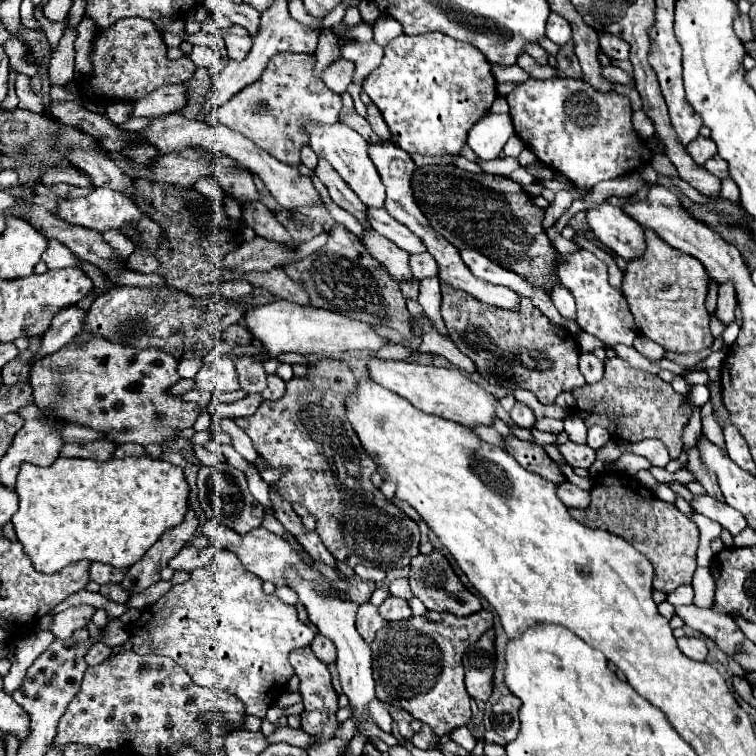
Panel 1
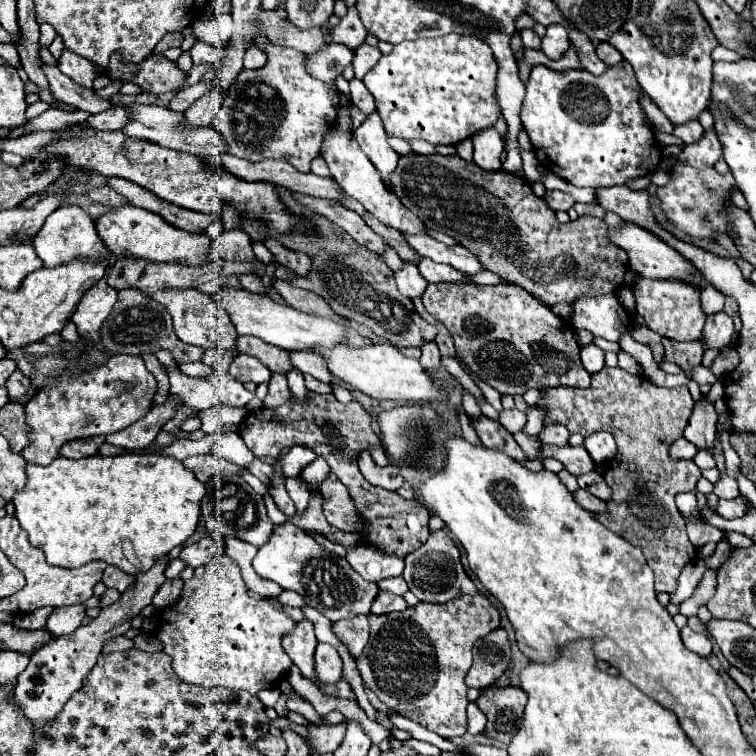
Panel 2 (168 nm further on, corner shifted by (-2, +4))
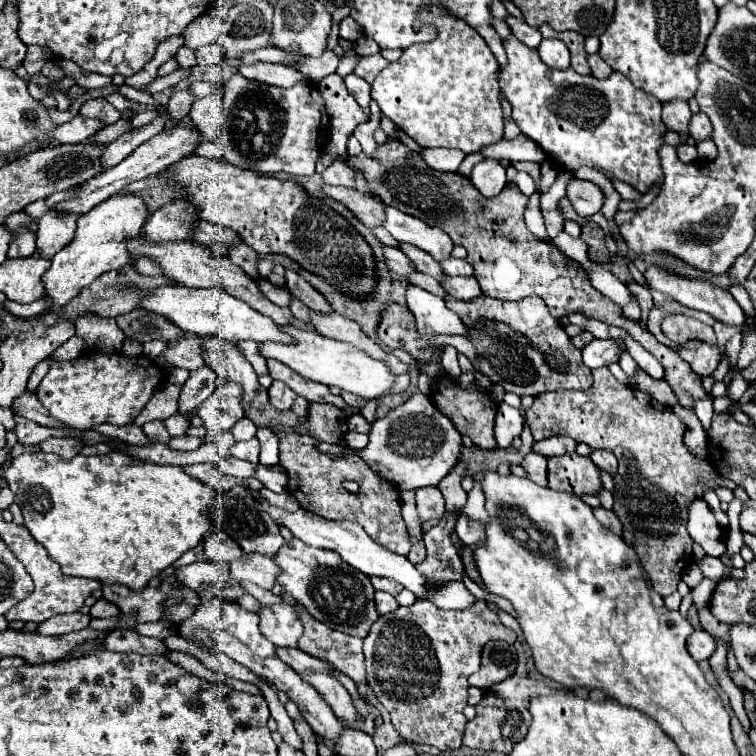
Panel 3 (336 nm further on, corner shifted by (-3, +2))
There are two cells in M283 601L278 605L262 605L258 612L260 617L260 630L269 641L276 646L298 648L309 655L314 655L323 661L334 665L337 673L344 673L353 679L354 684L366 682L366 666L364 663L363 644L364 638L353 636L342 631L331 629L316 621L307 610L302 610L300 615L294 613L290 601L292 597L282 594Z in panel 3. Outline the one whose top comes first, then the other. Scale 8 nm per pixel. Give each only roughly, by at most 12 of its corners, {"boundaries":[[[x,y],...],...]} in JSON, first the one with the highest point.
{"boundaries":[[[282,594],[261,606],[260,630],[276,646],[298,648],[304,627]],[[307,610],[298,649],[366,682],[364,638],[331,629]]]}

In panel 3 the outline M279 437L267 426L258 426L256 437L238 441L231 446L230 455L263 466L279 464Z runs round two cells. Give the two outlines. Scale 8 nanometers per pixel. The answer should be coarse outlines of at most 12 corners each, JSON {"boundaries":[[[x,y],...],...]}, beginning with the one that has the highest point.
{"boundaries":[[[258,426],[259,464],[279,464],[279,437],[267,426]],[[257,437],[238,441],[230,455],[259,464],[260,444]]]}

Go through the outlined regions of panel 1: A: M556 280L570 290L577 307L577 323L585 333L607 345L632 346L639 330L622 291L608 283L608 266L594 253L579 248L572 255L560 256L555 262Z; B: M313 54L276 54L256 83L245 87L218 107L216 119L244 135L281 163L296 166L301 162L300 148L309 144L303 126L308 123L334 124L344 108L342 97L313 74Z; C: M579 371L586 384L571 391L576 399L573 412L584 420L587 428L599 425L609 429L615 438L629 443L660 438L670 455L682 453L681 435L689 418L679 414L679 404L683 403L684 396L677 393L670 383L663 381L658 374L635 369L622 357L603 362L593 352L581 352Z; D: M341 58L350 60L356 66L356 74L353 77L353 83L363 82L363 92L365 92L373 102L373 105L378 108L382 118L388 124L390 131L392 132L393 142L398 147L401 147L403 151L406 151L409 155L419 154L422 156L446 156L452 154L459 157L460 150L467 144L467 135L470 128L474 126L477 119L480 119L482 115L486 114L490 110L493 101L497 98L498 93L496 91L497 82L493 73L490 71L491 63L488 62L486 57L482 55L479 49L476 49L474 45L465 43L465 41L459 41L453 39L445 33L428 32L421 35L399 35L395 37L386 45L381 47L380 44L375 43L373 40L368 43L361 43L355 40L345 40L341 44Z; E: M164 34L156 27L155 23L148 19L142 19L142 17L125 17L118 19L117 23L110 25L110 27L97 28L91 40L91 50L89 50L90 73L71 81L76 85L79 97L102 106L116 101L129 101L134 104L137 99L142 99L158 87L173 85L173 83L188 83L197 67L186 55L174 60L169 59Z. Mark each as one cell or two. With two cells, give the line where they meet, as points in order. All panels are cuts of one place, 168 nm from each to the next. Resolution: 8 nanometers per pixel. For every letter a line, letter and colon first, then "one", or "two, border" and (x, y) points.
A: one
B: one
C: two, border (605, 362), (601, 379), (586, 384)
D: two, border (385, 48), (381, 61), (363, 81)
E: one

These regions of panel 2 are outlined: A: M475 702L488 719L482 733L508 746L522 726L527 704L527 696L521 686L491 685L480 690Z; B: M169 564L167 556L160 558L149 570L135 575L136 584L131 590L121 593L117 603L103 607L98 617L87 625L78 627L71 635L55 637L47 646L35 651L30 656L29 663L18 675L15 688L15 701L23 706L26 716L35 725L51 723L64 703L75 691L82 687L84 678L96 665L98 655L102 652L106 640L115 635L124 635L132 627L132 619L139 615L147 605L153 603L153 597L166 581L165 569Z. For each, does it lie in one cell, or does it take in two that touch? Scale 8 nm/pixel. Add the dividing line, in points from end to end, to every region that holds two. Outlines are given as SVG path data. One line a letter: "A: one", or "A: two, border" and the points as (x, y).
A: one
B: one

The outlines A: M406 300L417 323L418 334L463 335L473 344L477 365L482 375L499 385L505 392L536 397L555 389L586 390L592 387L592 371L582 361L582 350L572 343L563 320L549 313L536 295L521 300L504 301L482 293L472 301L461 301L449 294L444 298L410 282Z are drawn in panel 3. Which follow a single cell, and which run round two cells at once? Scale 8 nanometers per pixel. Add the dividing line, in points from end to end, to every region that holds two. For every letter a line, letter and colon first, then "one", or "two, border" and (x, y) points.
A: two, border (444, 298), (444, 303), (464, 324), (464, 335)

